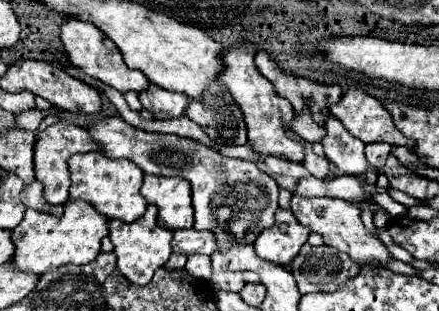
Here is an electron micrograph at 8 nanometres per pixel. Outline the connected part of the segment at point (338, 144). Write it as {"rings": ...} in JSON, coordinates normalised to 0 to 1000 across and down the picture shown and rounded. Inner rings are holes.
{"rings":[[[749,376],[740,415],[745,415],[745,434],[736,447],[740,498],[768,543],[777,543],[790,563],[827,563],[841,550],[859,550],[841,537],[841,524],[831,518],[831,486],[827,486],[831,460],[804,441],[772,383]]]}

